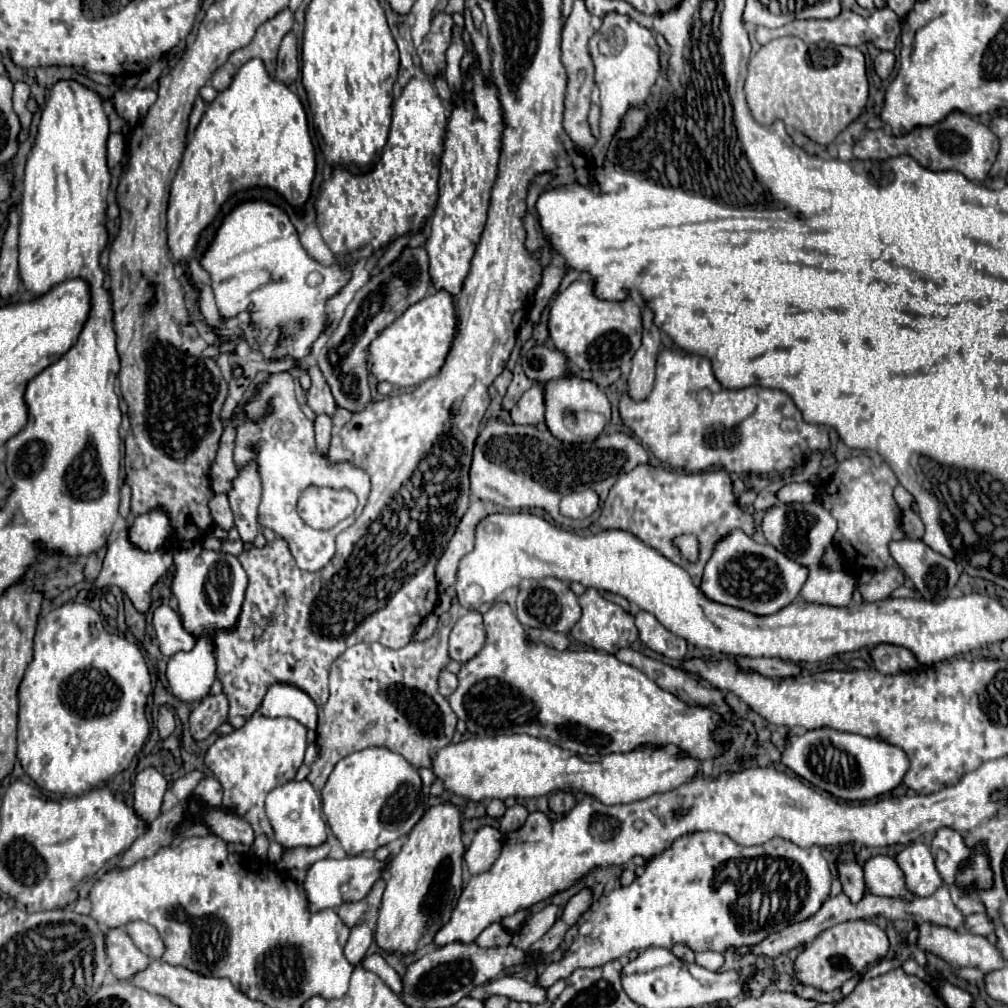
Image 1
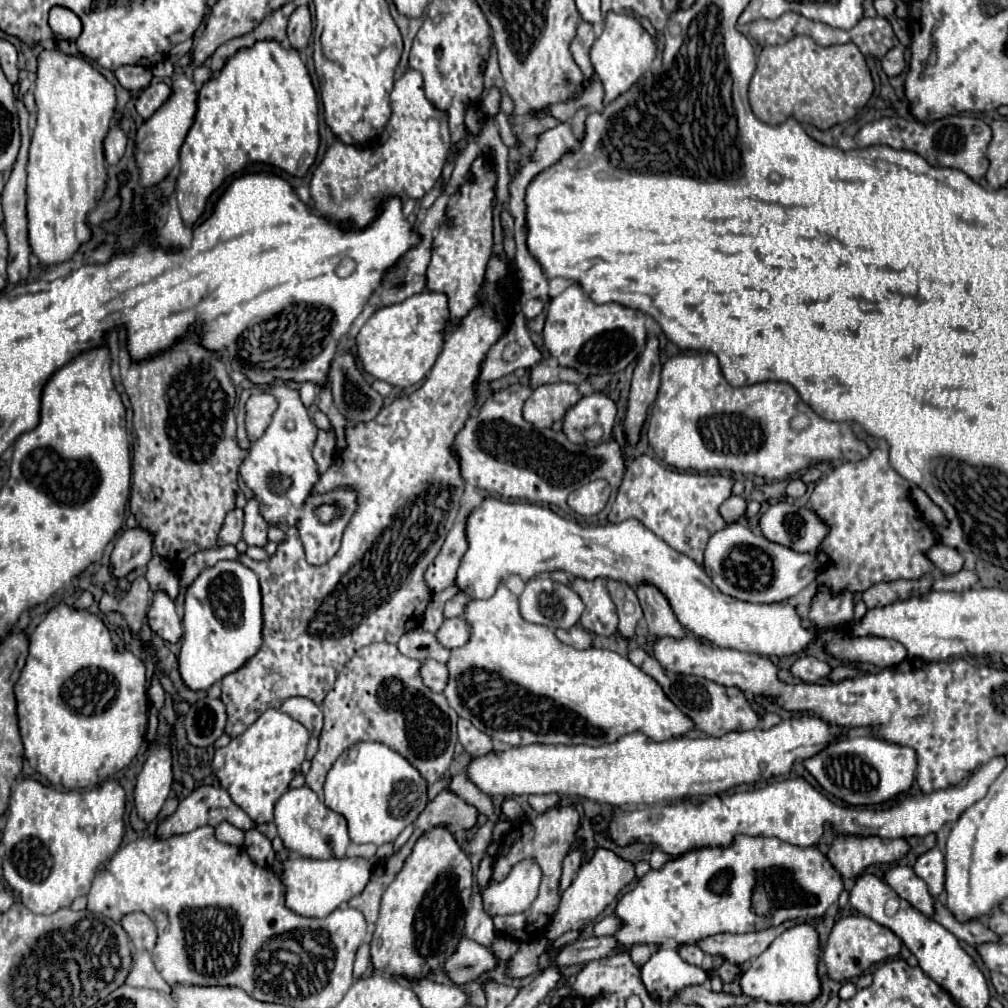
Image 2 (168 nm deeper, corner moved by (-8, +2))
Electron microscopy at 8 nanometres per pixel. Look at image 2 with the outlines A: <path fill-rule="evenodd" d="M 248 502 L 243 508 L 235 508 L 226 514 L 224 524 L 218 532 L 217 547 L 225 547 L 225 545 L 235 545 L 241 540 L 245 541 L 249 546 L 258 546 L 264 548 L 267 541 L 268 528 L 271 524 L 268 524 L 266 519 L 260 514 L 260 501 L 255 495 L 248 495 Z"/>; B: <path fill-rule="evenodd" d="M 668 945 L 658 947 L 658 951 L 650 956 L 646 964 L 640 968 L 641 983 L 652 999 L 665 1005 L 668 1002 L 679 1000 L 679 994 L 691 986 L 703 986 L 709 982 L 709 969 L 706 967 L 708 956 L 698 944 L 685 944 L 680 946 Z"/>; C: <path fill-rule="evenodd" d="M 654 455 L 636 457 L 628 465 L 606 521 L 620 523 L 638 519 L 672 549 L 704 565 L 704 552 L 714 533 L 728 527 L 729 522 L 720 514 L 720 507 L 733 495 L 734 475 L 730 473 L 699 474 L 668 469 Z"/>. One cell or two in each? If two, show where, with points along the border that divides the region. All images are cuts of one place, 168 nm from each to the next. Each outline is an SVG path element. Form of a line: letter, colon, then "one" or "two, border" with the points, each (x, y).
A: two, border (243, 508), (242, 524), (243, 539)
B: two, border (676, 946), (677, 952), (686, 961), (692, 964), (705, 965)
C: one

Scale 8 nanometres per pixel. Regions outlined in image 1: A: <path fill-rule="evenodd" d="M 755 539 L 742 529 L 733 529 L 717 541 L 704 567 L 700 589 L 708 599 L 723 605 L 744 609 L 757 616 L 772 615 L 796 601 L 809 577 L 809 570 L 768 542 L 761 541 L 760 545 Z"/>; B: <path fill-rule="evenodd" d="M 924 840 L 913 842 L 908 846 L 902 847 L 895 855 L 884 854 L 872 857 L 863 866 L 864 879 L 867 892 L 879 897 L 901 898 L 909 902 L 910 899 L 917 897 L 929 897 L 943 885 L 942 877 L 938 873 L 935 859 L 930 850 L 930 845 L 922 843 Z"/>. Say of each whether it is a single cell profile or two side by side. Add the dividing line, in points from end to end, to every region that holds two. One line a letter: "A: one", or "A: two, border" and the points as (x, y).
A: one
B: two, border (894, 855), (894, 860), (903, 872), (904, 884), (914, 895)

